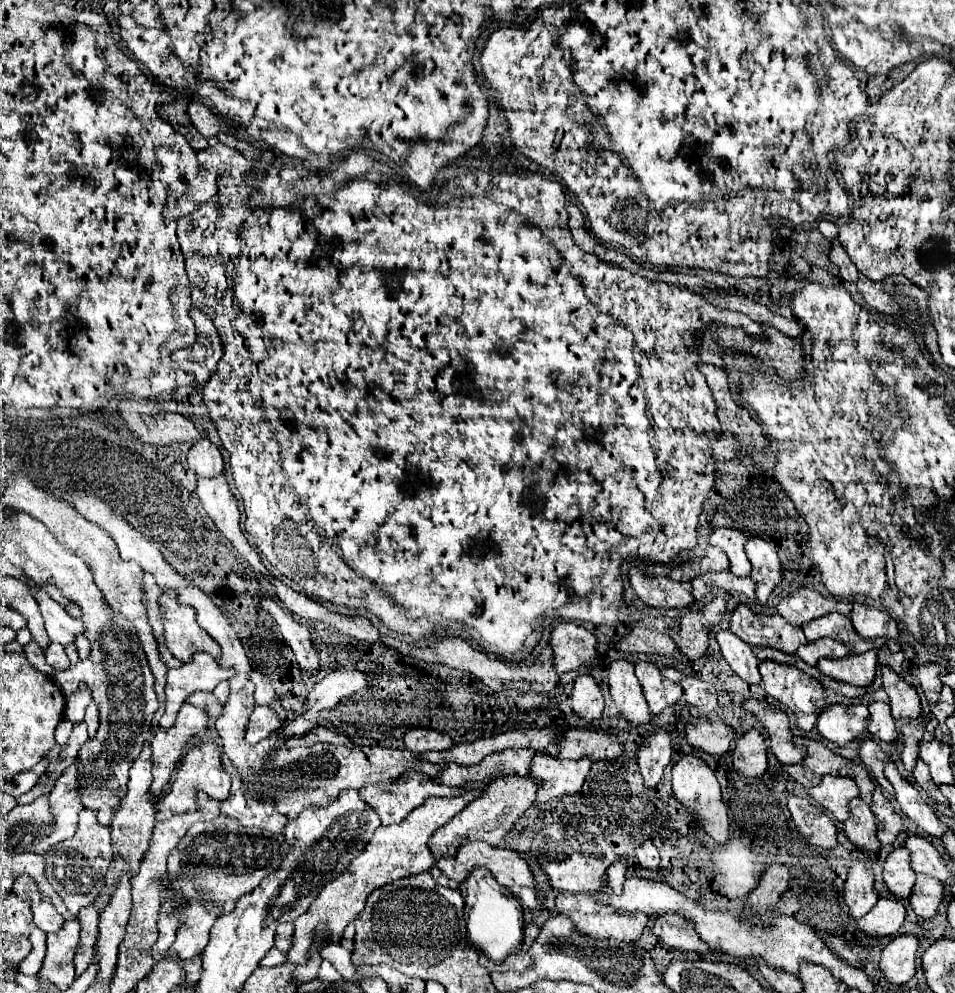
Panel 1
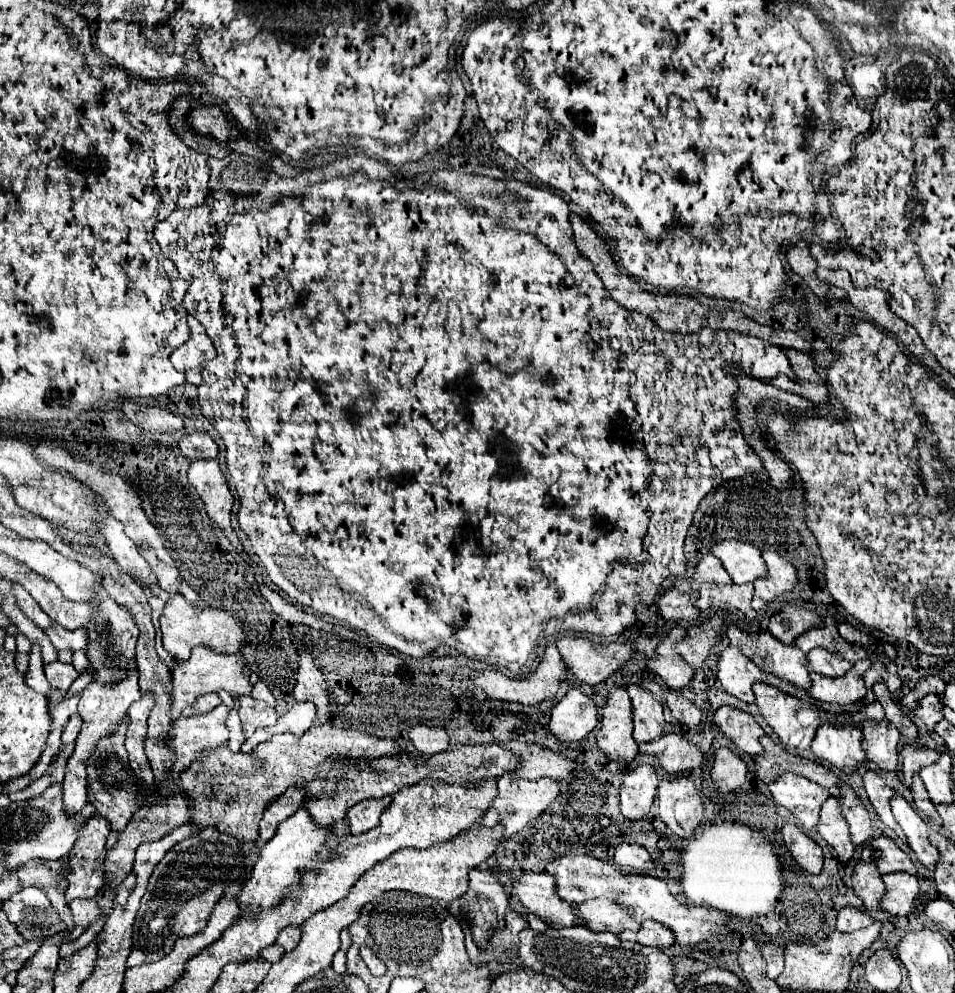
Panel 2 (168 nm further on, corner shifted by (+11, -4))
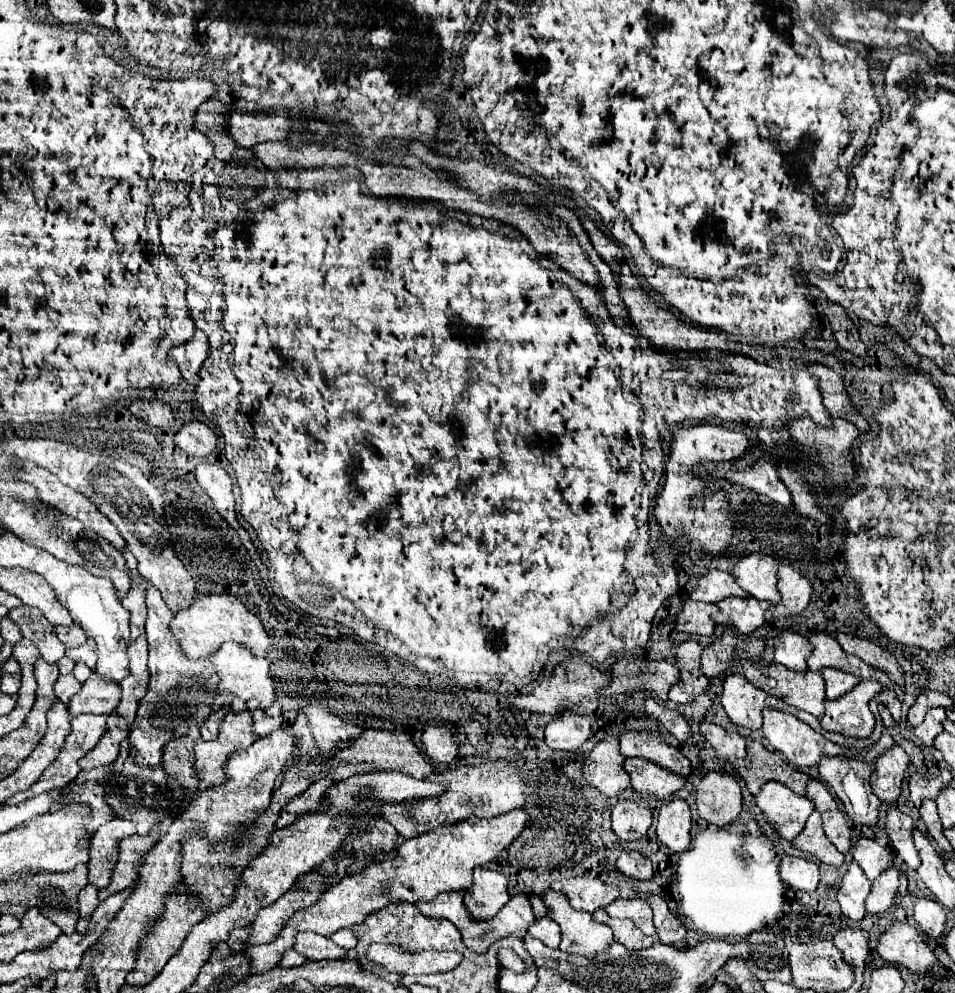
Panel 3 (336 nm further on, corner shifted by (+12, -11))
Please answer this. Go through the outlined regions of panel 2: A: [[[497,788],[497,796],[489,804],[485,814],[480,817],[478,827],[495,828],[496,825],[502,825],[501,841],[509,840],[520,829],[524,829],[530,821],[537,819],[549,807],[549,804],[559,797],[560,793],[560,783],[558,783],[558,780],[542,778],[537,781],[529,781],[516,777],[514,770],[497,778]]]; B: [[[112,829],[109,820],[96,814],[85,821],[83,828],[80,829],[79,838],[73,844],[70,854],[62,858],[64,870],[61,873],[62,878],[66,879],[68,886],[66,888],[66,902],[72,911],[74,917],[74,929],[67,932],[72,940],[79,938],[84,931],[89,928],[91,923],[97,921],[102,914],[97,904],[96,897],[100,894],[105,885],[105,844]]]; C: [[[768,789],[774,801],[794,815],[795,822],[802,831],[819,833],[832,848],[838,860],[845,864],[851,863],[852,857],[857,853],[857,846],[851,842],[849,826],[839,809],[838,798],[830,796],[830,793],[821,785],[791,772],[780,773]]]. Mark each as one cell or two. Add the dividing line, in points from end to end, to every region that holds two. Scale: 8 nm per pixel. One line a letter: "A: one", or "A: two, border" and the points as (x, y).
A: one
B: two, border (95, 898), (75, 898), (68, 902)
C: two, border (830, 796), (820, 806), (818, 819), (813, 830)

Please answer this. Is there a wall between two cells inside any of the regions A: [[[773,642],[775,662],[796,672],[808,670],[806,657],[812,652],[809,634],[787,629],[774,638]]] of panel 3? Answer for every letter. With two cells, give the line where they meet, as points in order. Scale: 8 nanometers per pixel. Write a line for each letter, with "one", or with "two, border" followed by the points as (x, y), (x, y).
A: one

